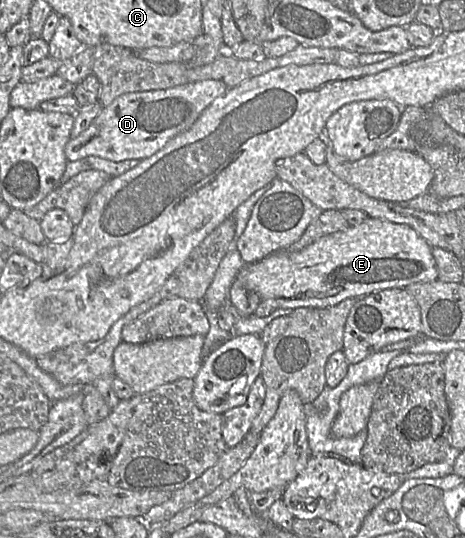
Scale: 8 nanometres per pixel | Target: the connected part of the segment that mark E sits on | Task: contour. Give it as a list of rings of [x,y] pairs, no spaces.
[[[367,217],[359,225],[321,237],[300,251],[281,250],[259,262],[244,264],[235,280],[258,294],[262,301],[268,301],[275,309],[326,308],[348,298],[365,297],[384,289],[404,289],[411,284],[438,280],[438,269],[432,247],[413,228]]]

